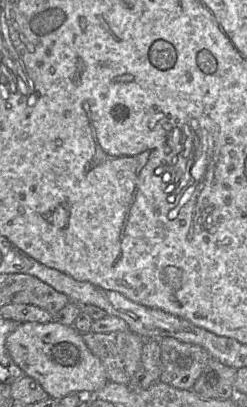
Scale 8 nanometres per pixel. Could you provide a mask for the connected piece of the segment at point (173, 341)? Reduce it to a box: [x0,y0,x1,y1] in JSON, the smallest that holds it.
[159,337,210,389]

